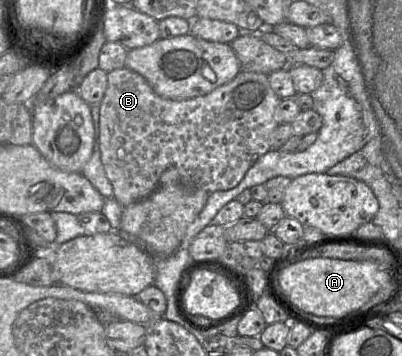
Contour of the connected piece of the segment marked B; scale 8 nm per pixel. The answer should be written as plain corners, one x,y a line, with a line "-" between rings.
127,67
108,72
107,88
99,104
99,148
106,176
113,188
113,198
122,207
126,207
148,197
158,187
161,174
169,167
175,167
189,185
201,188
209,194
232,189
243,179
248,169
271,149
270,135
278,126
275,110
280,101
281,99
270,86
268,75
264,73
241,70
233,80
217,87
208,94
190,99
172,100
156,94
143,76

